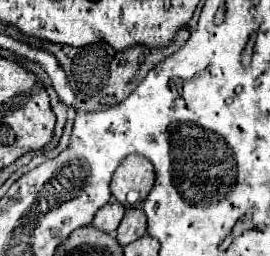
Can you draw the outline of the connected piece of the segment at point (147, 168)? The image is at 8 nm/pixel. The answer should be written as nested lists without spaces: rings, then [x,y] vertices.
[[[130,154],[116,168],[112,182],[110,182],[110,190],[118,202],[126,204],[126,194],[130,190],[138,190],[142,198],[146,198],[154,182],[156,182],[156,172],[154,172],[152,162],[148,162],[144,156]]]

